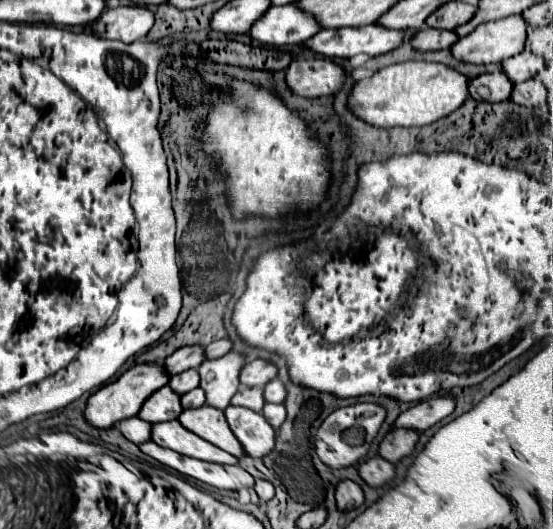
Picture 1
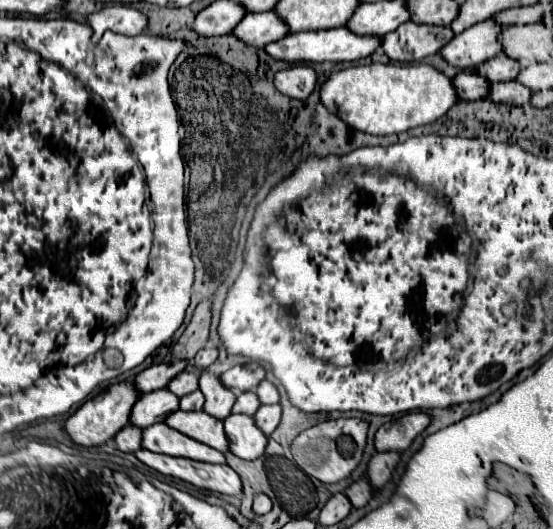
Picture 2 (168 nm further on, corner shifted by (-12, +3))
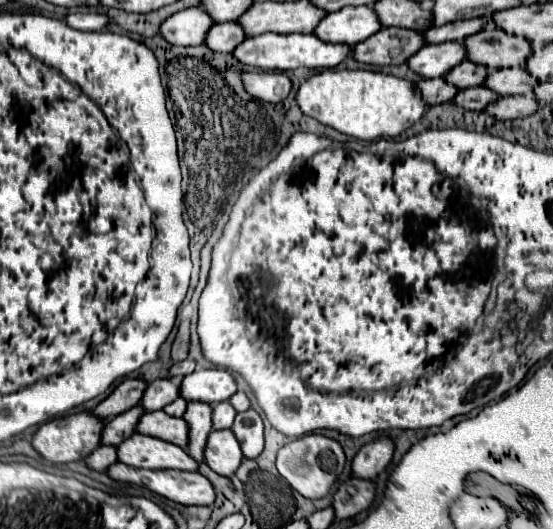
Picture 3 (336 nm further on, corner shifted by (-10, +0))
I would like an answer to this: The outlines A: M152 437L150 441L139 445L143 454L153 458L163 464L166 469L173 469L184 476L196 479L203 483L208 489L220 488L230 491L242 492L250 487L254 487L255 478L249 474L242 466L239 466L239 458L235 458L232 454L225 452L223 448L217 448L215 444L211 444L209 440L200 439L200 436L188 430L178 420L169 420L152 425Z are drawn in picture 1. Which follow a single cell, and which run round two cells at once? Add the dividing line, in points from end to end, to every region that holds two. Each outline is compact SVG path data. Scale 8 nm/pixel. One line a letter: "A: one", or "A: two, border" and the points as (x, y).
A: two, border (150, 439), (184, 455), (215, 463), (238, 465)

